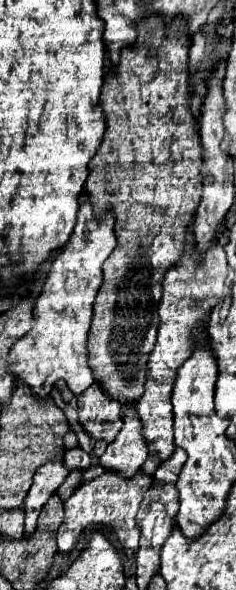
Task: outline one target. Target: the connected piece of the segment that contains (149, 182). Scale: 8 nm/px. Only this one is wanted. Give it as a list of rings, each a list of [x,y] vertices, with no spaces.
[[[158,17],[146,19],[140,25],[140,39],[138,39],[138,47],[132,49],[124,49],[122,57],[120,57],[120,65],[114,69],[110,69],[106,81],[104,81],[104,89],[102,89],[102,109],[106,113],[106,121],[108,121],[108,129],[104,135],[104,141],[98,149],[98,153],[94,155],[94,159],[90,161],[90,177],[86,181],[86,191],[90,195],[90,203],[96,209],[96,213],[100,213],[102,209],[110,209],[110,213],[114,215],[116,223],[114,223],[114,233],[118,239],[116,249],[112,251],[112,255],[106,259],[104,263],[104,285],[100,287],[96,301],[94,301],[94,319],[92,319],[92,333],[90,333],[90,341],[88,341],[88,363],[90,369],[94,371],[94,381],[102,387],[102,391],[106,391],[106,395],[114,401],[120,403],[128,403],[134,405],[138,403],[138,399],[142,397],[144,391],[144,383],[146,383],[146,367],[148,367],[148,355],[154,349],[156,343],[156,329],[158,329],[158,303],[162,299],[162,279],[166,275],[166,271],[170,267],[174,267],[174,263],[178,263],[178,259],[182,259],[182,251],[186,247],[186,231],[196,215],[198,209],[198,195],[202,195],[202,177],[200,177],[200,165],[202,165],[202,145],[200,145],[200,135],[196,131],[196,119],[190,111],[190,89],[188,89],[188,51],[190,51],[190,39],[186,37],[186,23],[182,19],[176,19],[170,27],[164,27],[164,21]]]

